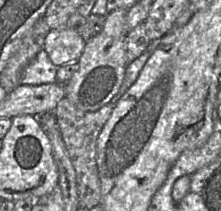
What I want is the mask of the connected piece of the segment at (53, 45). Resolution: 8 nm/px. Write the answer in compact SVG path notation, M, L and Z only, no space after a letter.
M76 28L51 29L47 34L43 50L46 51L53 64L61 67L76 62L86 45L86 41Z

